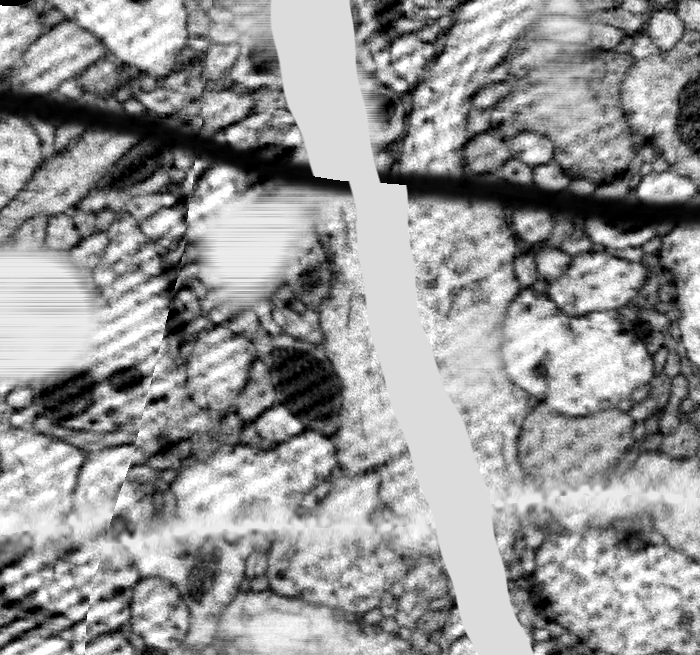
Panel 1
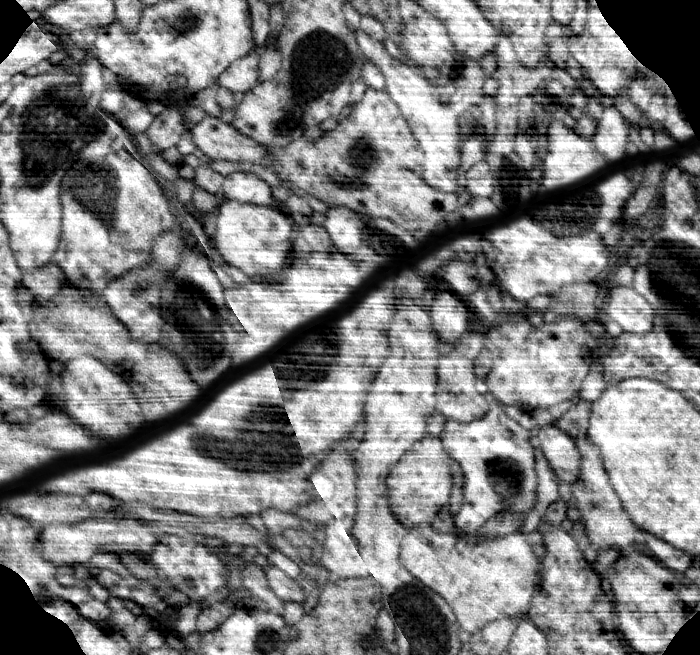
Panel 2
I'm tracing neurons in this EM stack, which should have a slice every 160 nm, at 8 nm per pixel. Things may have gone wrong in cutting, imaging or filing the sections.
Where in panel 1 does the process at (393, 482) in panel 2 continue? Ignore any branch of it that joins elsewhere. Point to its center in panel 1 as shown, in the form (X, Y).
(221, 361)

